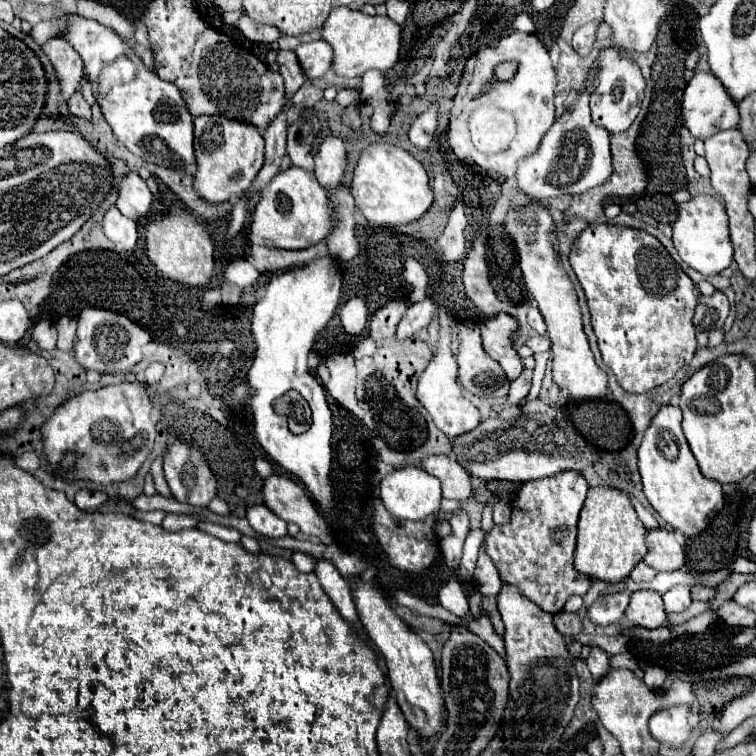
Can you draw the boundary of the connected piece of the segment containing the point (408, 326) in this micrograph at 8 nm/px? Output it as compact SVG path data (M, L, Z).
M424 298L418 304L412 304L408 308L408 314L400 320L398 330L396 330L396 342L404 342L408 338L412 338L420 328L426 328L430 324L430 320L436 314L436 304L430 298Z

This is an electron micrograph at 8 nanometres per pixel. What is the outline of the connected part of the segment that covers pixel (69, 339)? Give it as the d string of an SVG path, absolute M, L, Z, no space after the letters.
M64 316L64 318L59 318L55 326L58 333L58 350L72 352L72 344L74 344L76 338L76 320Z

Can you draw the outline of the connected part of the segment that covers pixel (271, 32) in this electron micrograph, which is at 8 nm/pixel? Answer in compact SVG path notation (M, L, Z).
M246 14L238 20L236 28L252 42L262 42L262 44L270 44L270 46L276 46L276 42L284 36L278 28L274 26L266 26L266 24L258 24L254 22L252 18L248 18Z

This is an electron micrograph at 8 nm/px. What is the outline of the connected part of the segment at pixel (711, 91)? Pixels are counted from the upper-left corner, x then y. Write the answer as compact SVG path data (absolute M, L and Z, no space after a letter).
M696 72L684 90L682 118L692 136L704 140L714 136L716 132L736 128L740 116L738 116L738 104L730 98L730 94L726 94L726 88L722 86L722 82L718 82L718 78L714 78L714 74L710 72Z

